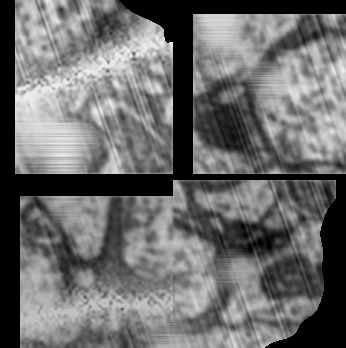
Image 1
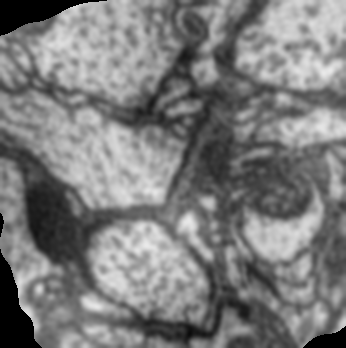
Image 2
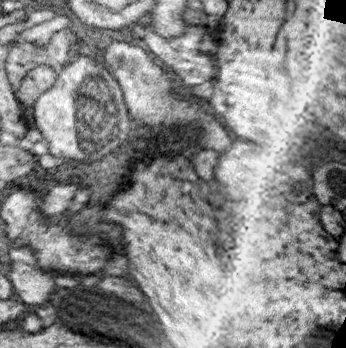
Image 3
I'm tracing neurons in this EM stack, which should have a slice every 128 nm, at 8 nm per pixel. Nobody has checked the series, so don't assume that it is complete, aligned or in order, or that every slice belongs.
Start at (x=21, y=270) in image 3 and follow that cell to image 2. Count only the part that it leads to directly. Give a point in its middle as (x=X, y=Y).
(x=91, y=302)

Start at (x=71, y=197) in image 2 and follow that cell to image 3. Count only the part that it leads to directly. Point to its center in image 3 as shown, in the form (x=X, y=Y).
(x=114, y=285)

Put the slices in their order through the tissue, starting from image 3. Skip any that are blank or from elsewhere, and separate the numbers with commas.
3, 2, 1

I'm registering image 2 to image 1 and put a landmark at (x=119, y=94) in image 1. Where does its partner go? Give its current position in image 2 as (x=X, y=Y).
(x=343, y=170)

